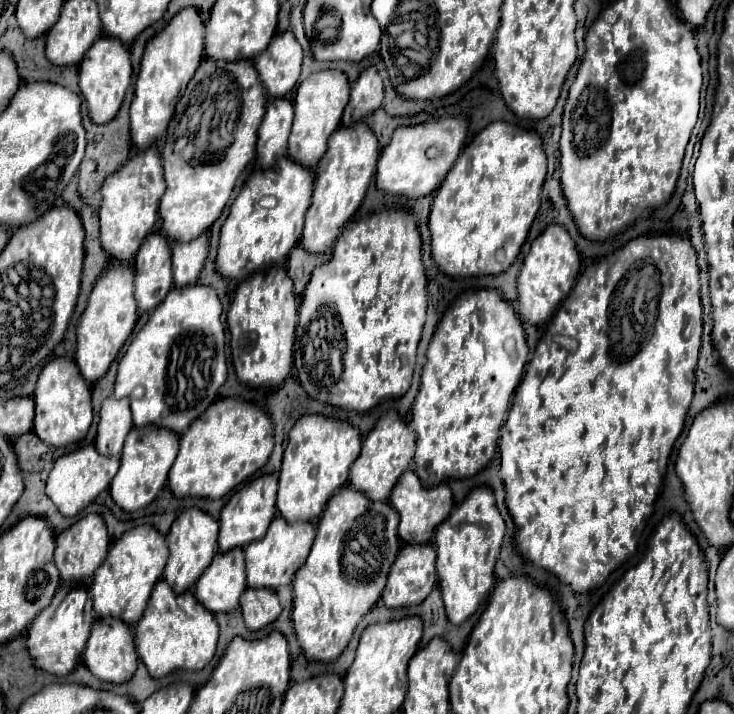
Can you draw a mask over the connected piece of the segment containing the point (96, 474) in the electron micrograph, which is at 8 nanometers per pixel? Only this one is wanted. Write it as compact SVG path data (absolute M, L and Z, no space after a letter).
M82 445L76 447L74 451L58 457L54 461L54 467L48 475L48 497L54 501L54 505L60 509L60 513L64 513L66 517L74 517L76 513L80 513L86 505L90 505L112 481L112 477L118 471L118 459L116 457L108 457L108 455L100 455L96 445Z

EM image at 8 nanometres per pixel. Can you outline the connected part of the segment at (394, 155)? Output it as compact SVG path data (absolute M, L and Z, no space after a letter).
M460 115L460 117L440 117L440 119L428 121L428 123L398 127L394 131L388 147L382 149L382 155L380 155L380 161L378 161L378 173L376 173L376 187L380 191L392 193L392 195L406 195L410 199L430 195L432 191L436 191L440 187L440 183L448 175L448 171L452 169L456 157L460 155L460 151L464 147L466 133L468 133L468 117L464 117L464 115Z

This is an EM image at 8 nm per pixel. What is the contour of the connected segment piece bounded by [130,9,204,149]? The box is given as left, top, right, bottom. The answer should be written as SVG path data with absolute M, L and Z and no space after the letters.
M182 9L172 21L158 31L144 49L140 73L136 79L136 93L130 107L132 141L138 149L150 147L166 133L172 119L178 93L188 85L200 61L204 59L204 21L196 9Z

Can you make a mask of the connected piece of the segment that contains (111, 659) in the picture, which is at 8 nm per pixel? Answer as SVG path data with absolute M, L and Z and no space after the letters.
M116 617L98 619L92 627L92 635L84 651L84 663L90 669L90 673L96 679L106 681L106 683L124 683L134 675L136 661L138 661L138 655L136 655L136 643L132 637L132 629Z

